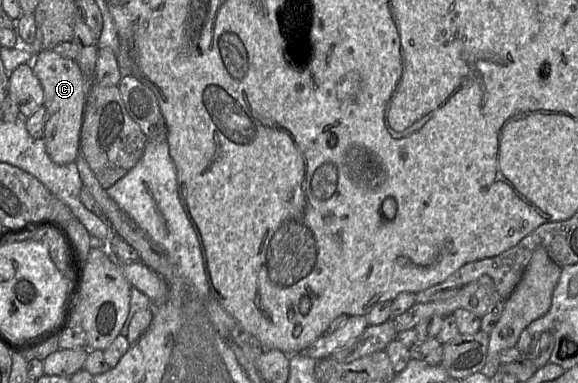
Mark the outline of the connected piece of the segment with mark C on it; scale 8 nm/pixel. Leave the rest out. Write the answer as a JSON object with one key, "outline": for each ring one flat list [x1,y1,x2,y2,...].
{"outline":[[51,49,36,53,30,67,42,85,43,105,48,112,44,136,46,152,57,165,73,163,79,154,88,80,76,60,64,58]]}

